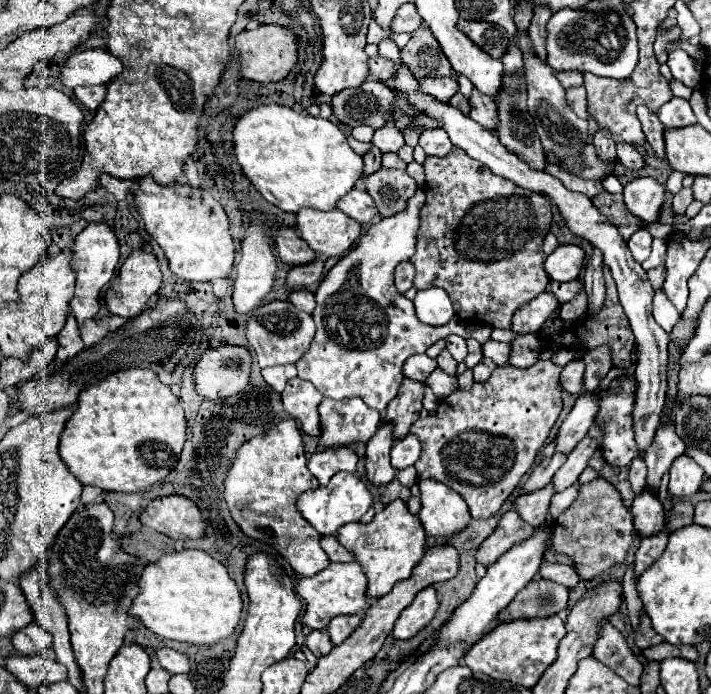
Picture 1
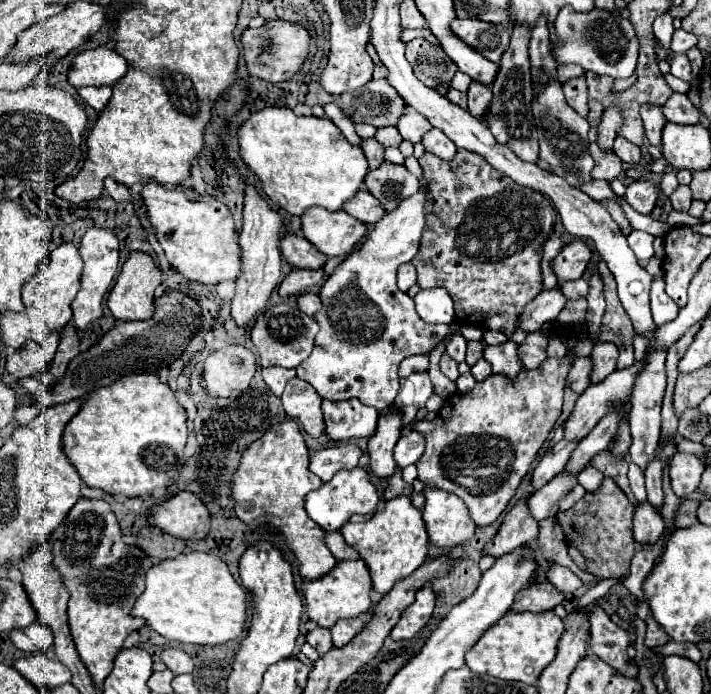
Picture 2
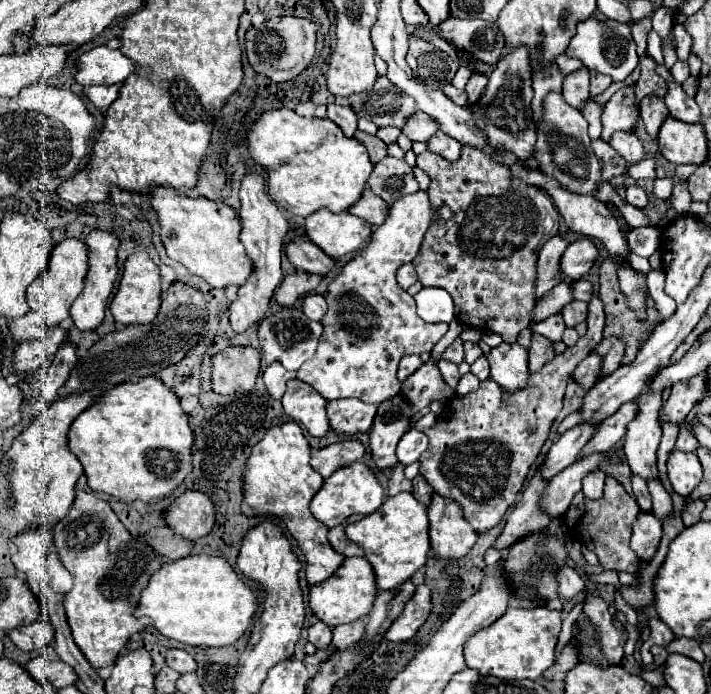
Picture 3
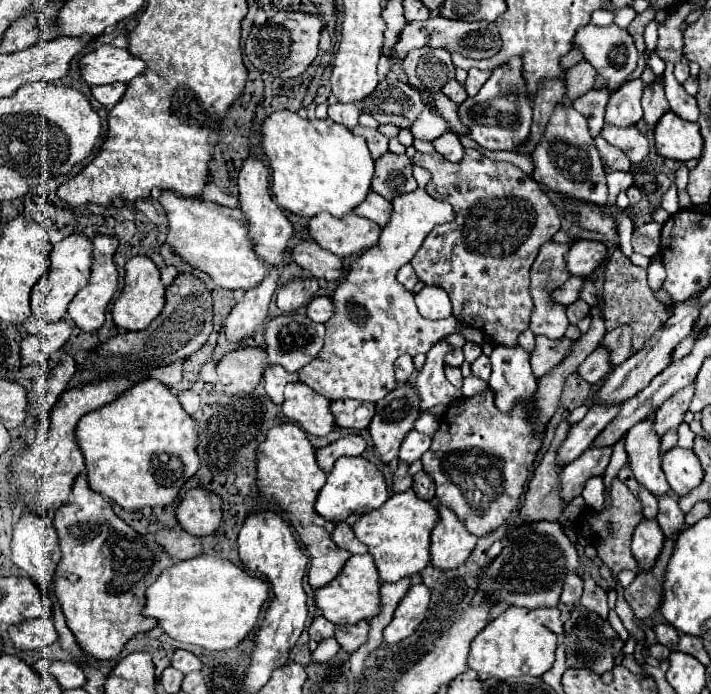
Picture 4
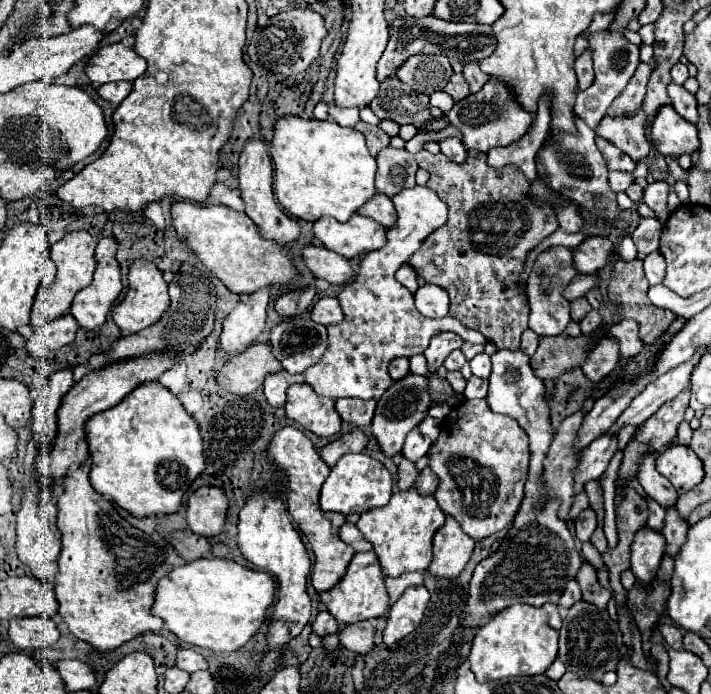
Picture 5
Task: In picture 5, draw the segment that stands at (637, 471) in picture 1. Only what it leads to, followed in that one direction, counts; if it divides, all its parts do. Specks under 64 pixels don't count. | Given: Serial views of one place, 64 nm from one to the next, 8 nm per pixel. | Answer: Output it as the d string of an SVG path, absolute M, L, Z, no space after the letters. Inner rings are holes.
M646 496L646 500L648 500L648 528L660 532L662 530L662 520L664 520L664 508L648 496Z

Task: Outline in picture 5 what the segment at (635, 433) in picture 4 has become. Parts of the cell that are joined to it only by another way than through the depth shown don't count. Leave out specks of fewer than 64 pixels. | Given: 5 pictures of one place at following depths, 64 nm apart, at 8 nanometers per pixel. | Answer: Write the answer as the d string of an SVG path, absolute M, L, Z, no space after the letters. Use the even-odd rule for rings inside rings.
M648 452L640 462L638 462L638 482L644 488L644 492L654 498L660 506L672 506L676 504L678 492L672 488L672 484L656 470L656 456L658 452Z

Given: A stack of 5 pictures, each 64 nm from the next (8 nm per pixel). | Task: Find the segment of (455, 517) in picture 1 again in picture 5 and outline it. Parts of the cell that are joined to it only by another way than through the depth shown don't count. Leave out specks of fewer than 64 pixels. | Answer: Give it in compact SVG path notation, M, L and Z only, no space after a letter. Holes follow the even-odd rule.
M446 516L444 526L436 532L432 542L434 560L428 566L430 574L442 578L456 578L470 560L474 544L476 542L468 534L464 534L460 524L456 524L452 516Z

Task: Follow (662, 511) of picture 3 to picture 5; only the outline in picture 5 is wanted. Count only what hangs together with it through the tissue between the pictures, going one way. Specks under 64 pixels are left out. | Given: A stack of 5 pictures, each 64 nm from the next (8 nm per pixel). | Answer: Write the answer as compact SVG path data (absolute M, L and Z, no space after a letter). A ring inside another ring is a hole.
M676 506L672 508L666 508L664 510L666 516L664 516L664 528L662 528L662 534L666 538L666 552L674 558L680 550L680 546L684 544L686 540L686 530L688 530L688 522L684 518L680 518L680 514L676 512Z

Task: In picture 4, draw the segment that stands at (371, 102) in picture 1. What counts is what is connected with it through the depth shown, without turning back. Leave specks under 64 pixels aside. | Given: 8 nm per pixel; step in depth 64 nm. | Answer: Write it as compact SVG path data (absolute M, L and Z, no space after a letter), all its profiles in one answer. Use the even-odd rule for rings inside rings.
M396 78L382 80L376 92L362 100L364 112L370 112L380 124L394 124L398 128L408 128L424 108L424 98Z

